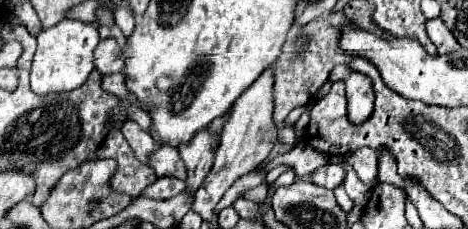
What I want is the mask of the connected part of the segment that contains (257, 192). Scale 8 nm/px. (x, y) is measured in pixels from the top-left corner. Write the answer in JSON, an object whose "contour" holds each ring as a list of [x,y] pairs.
{"contour":[[[263,181],[261,185],[257,185],[257,187],[253,187],[253,189],[249,189],[249,191],[245,191],[243,193],[243,197],[247,197],[247,199],[251,199],[251,201],[255,201],[255,203],[259,203],[259,201],[263,201],[263,197],[267,195],[267,183]]]}

